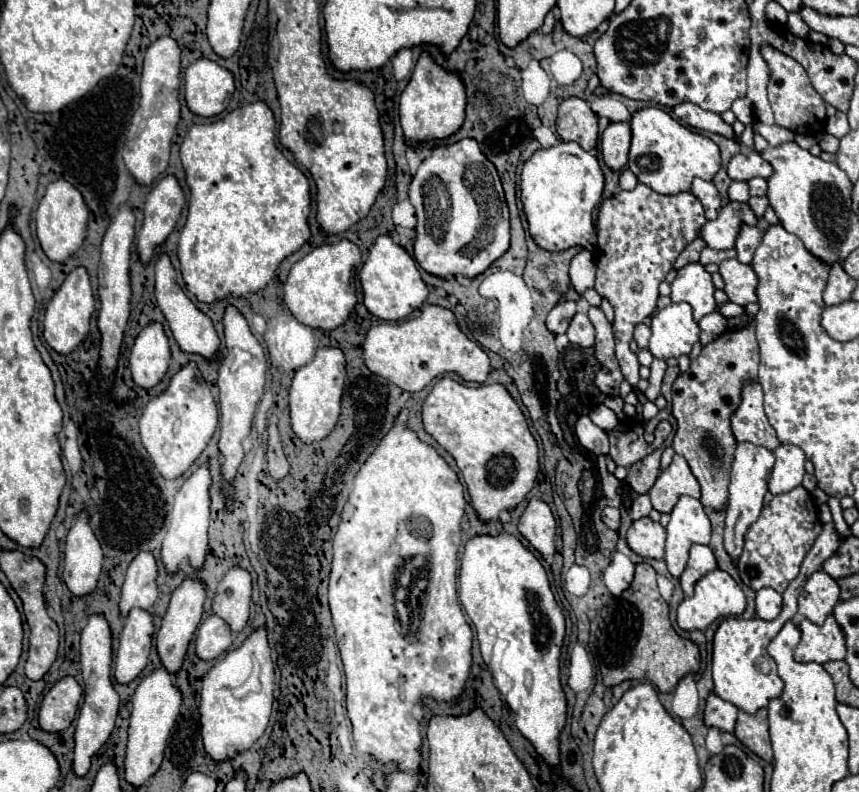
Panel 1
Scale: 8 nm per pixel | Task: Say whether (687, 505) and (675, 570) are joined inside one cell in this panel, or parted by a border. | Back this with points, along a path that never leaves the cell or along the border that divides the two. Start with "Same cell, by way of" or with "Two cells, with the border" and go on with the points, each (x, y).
Same cell, by way of (675, 522)

